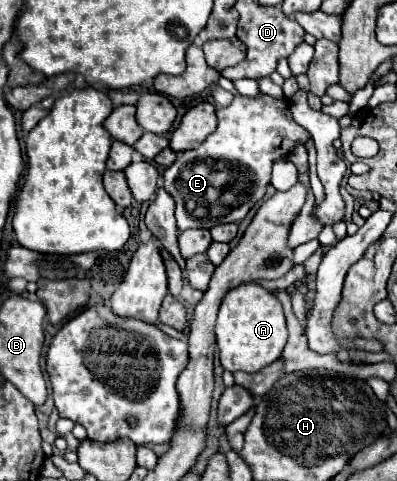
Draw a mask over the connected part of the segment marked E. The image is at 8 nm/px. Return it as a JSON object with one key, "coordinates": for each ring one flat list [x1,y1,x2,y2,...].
{"coordinates":[[258,94,256,98,236,96,230,106,216,110,218,128,204,140,202,146,178,154,176,162,164,172,164,188,168,194,172,194,172,198,178,204,176,226,180,232,188,228,210,230,212,226,218,226,224,222,238,224,240,220,246,218,248,210,258,200,264,198,266,188,270,184,272,164,280,158,286,158,298,144,306,144,310,140,310,134,292,118,288,118,286,110,288,110,286,98,272,98,266,94]]}

